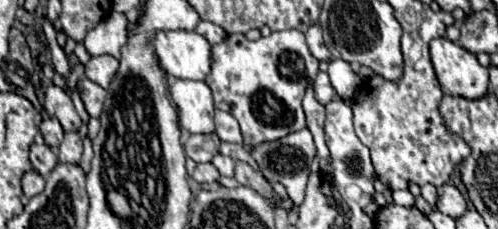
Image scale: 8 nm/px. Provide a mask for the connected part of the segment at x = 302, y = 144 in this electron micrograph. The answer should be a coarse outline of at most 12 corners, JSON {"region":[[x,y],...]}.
{"region":[[307,128],[251,148],[267,180],[303,202],[315,142]]}

